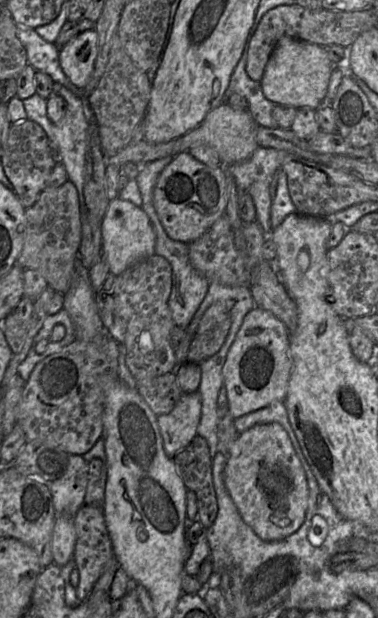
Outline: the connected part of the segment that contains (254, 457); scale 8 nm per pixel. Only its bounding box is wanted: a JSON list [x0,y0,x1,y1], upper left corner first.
[224,423,309,540]

